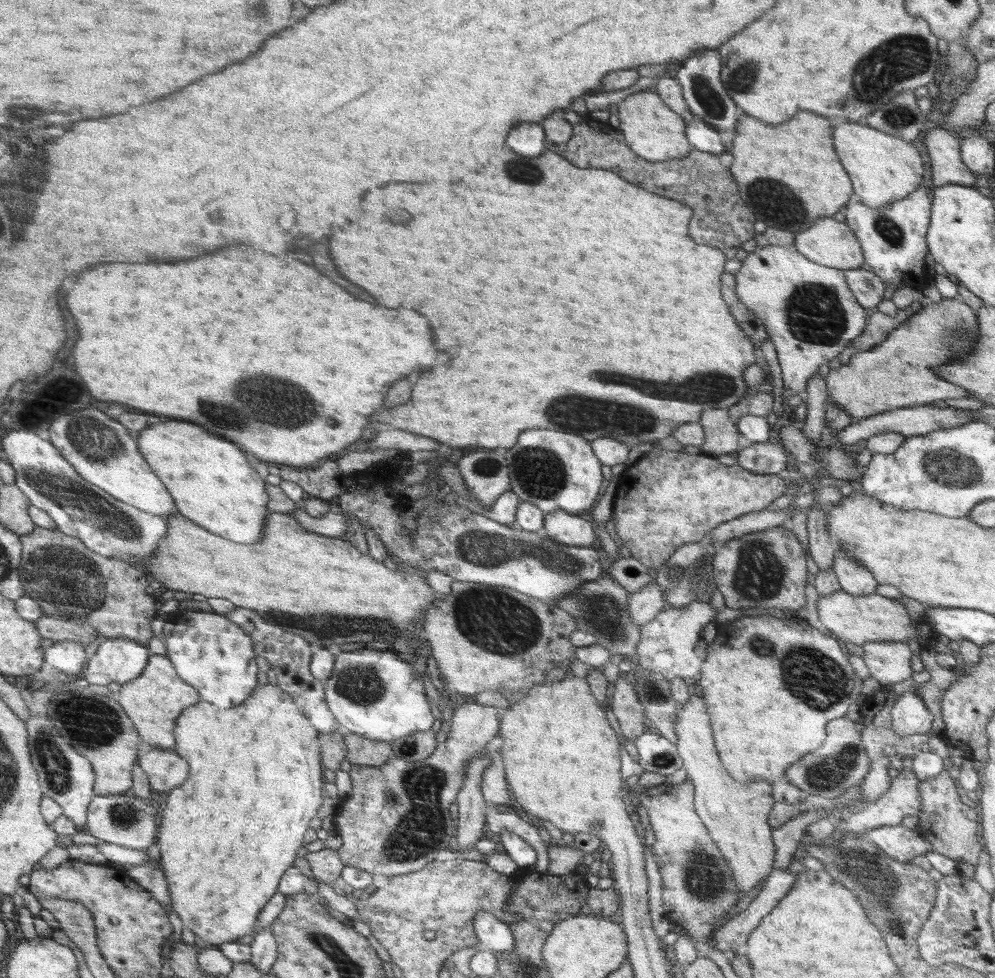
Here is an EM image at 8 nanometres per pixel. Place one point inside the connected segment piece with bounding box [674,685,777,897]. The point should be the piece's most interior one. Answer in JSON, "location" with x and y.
{"location":[735,814]}

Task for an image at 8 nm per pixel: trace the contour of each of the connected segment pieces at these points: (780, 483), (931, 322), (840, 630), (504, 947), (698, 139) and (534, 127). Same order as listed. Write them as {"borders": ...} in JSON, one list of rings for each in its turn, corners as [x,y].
{"borders":[[[[654,448],[628,466],[619,478],[612,517],[616,517],[616,532],[622,540],[621,546],[628,548],[631,556],[642,561],[644,566],[655,570],[662,567],[679,546],[688,542],[698,543],[698,540],[707,536],[706,532],[711,532],[716,526],[766,509],[786,490],[784,480],[775,474],[754,473],[739,465],[720,466],[712,456],[690,455],[660,448]]],[[[959,298],[926,301],[924,306],[904,323],[897,323],[895,329],[880,344],[870,350],[854,353],[848,364],[830,370],[825,378],[829,401],[850,414],[854,418],[853,423],[856,423],[864,418],[900,408],[933,405],[939,400],[967,398],[969,391],[966,388],[946,381],[946,378],[934,373],[934,368],[972,354],[974,346],[978,344],[978,336],[978,316],[973,307]]],[[[838,590],[830,596],[820,596],[816,604],[819,619],[824,626],[850,646],[862,646],[870,641],[918,641],[920,623],[912,623],[908,610],[900,600],[886,598],[875,592],[866,596],[854,596]]],[[[478,912],[478,916],[474,918],[473,927],[480,944],[485,949],[494,952],[514,950],[516,942],[508,924],[492,914]]],[[[696,116],[690,119],[690,124],[686,128],[686,138],[689,139],[690,145],[694,145],[696,150],[712,154],[723,154],[728,150],[730,144],[724,143],[719,129],[706,124]]],[[[522,122],[518,130],[510,134],[510,142],[506,144],[522,156],[540,156],[546,151],[544,139],[545,132],[540,123]]]]}

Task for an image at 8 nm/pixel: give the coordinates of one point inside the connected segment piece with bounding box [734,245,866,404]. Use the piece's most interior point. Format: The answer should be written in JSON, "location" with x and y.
{"location":[810,314]}

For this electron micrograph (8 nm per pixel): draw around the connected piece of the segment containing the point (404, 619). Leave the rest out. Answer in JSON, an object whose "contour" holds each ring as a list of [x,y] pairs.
{"contour":[[[176,512],[167,520],[170,524],[169,536],[160,542],[160,548],[154,550],[156,554],[144,562],[144,567],[154,584],[165,585],[175,591],[202,594],[208,598],[227,598],[242,608],[255,610],[263,616],[264,621],[280,625],[285,631],[300,635],[314,648],[332,649],[334,645],[350,642],[367,643],[384,638],[388,640],[394,638],[392,634],[395,634],[388,630],[393,628],[396,630],[398,626],[402,630],[414,630],[414,618],[416,618],[416,630],[420,630],[422,634],[424,610],[433,606],[434,602],[442,600],[444,596],[436,593],[428,585],[422,573],[413,569],[406,572],[388,569],[370,553],[363,554],[342,537],[329,538],[305,530],[296,521],[294,514],[273,512],[266,521],[262,539],[254,544],[252,542],[242,544],[222,538],[193,522],[184,514]]]}

